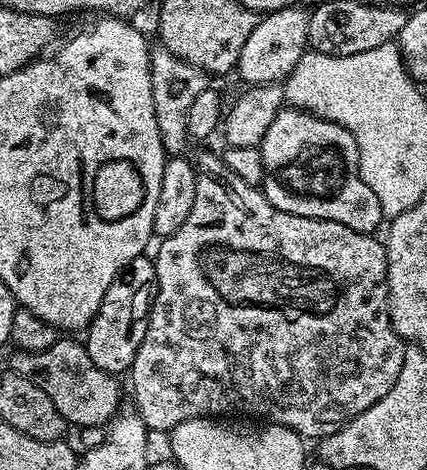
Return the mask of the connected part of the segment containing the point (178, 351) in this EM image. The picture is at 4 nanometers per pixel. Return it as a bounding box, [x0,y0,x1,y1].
[129,154,405,440]

